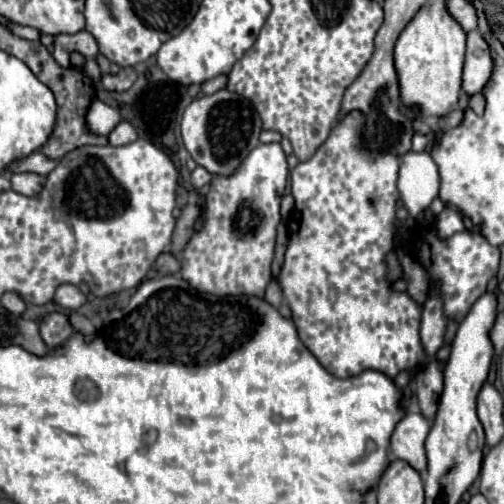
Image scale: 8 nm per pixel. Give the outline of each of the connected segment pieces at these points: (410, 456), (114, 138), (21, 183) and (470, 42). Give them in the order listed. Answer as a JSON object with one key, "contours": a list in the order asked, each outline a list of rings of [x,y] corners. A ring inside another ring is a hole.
{"contours":[[[[407,412],[405,418],[395,426],[395,432],[391,436],[391,452],[395,458],[409,462],[413,470],[423,474],[427,470],[427,458],[425,458],[425,438],[429,434],[427,420],[417,412]]],[[[121,120],[111,130],[111,134],[107,138],[109,138],[109,144],[111,146],[123,146],[123,144],[129,144],[129,142],[135,142],[137,140],[137,130],[127,120]]],[[[13,172],[9,176],[9,180],[11,180],[11,188],[19,194],[25,194],[25,196],[37,196],[45,186],[45,178],[39,174],[17,174],[17,172]]],[[[477,30],[467,34],[467,54],[465,54],[465,68],[463,68],[463,90],[473,96],[483,90],[485,82],[489,80],[493,70],[493,60],[487,42]]]]}

